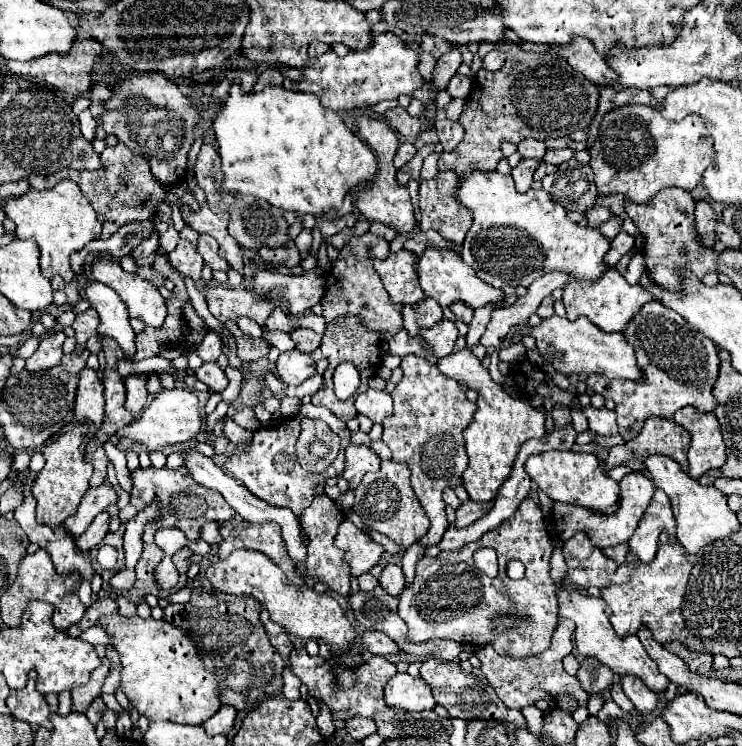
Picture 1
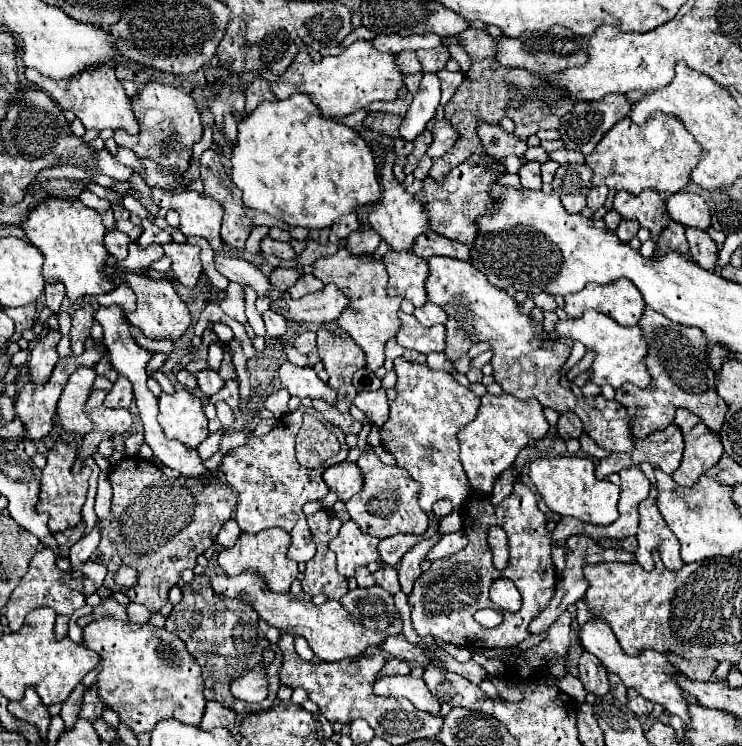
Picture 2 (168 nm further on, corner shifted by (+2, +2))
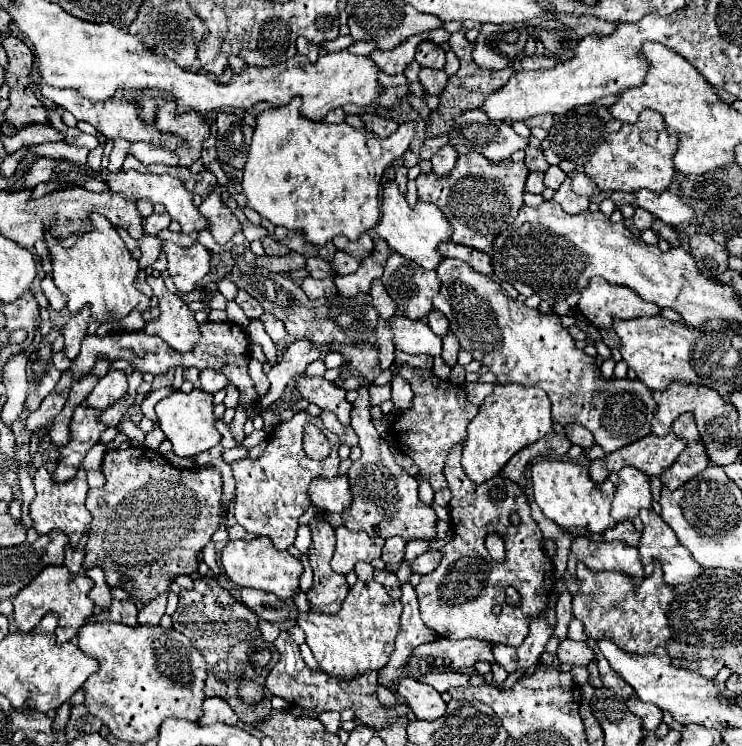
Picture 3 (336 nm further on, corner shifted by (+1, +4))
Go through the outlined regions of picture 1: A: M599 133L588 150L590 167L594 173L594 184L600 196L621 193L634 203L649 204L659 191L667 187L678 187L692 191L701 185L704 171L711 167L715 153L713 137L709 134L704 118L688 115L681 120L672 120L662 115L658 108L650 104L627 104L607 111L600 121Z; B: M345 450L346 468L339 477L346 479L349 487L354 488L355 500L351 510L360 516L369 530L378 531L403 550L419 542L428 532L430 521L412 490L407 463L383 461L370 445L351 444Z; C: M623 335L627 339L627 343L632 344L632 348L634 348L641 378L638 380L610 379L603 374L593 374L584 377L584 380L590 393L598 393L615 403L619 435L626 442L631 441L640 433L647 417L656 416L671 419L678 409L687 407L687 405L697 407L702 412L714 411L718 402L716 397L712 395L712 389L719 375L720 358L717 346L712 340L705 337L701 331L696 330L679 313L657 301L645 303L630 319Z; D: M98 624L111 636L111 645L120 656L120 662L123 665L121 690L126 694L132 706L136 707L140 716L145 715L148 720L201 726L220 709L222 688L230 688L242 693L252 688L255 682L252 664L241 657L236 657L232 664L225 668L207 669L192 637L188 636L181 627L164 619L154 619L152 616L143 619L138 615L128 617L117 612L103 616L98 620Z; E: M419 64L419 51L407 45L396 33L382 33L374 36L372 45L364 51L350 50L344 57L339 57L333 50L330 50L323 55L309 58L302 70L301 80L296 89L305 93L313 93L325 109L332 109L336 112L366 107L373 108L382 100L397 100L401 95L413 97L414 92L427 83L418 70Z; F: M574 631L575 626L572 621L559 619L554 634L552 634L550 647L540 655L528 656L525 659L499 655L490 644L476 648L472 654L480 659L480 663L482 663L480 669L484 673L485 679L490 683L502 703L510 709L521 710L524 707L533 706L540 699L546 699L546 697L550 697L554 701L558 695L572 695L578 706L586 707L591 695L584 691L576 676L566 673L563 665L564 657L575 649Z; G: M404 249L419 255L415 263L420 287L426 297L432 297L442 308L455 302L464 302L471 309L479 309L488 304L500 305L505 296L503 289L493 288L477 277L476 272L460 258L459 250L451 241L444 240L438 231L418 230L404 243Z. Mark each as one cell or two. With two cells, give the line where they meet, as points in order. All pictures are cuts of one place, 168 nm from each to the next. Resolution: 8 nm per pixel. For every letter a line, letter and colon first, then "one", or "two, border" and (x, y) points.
A: one
B: two, border (382, 460), (379, 468), (369, 471), (355, 488)
C: one
D: one
E: one
F: one
G: two, border (456, 248), (429, 245), (421, 255)

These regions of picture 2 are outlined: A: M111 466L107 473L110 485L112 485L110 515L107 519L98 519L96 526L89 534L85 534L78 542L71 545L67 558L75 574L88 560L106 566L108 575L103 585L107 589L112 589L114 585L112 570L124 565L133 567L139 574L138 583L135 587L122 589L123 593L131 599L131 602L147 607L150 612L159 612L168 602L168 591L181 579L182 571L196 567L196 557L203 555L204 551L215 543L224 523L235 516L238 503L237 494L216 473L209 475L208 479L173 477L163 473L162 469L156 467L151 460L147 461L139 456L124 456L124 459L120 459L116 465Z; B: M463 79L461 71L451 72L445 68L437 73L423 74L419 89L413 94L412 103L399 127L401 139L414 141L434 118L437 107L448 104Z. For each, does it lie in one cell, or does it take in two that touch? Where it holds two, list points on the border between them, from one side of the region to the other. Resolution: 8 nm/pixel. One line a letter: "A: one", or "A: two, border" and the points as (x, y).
A: two, border (96, 525), (99, 541), (89, 559)
B: two, border (437, 73), (440, 86), (439, 104)

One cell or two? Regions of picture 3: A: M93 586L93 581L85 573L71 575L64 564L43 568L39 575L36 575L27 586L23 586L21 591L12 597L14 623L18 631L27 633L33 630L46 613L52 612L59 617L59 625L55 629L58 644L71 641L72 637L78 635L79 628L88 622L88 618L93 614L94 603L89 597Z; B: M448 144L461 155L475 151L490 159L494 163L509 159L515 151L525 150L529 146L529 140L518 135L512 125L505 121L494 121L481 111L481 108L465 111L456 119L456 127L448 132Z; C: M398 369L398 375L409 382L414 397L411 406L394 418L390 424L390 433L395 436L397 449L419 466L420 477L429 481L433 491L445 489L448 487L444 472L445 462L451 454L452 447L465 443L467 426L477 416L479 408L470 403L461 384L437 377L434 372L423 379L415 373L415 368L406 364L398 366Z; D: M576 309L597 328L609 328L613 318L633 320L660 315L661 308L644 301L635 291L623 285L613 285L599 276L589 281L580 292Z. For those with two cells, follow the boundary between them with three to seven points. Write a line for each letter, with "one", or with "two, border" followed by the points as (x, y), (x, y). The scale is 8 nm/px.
A: one
B: one
C: one
D: one

